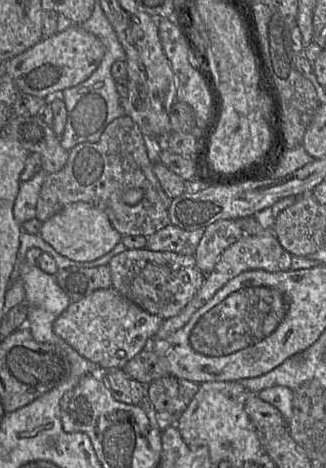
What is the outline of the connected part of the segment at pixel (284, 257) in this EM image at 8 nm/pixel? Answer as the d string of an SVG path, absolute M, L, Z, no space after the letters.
M265 230L262 234L251 236L244 234L238 241L230 245L219 257L212 272L194 296L194 298L182 309L182 311L169 319L163 321L161 327L151 340L166 339L176 331L184 327L191 317L231 279L248 270L265 270L268 272L285 272L290 270L292 255L280 244L277 236L272 230Z

